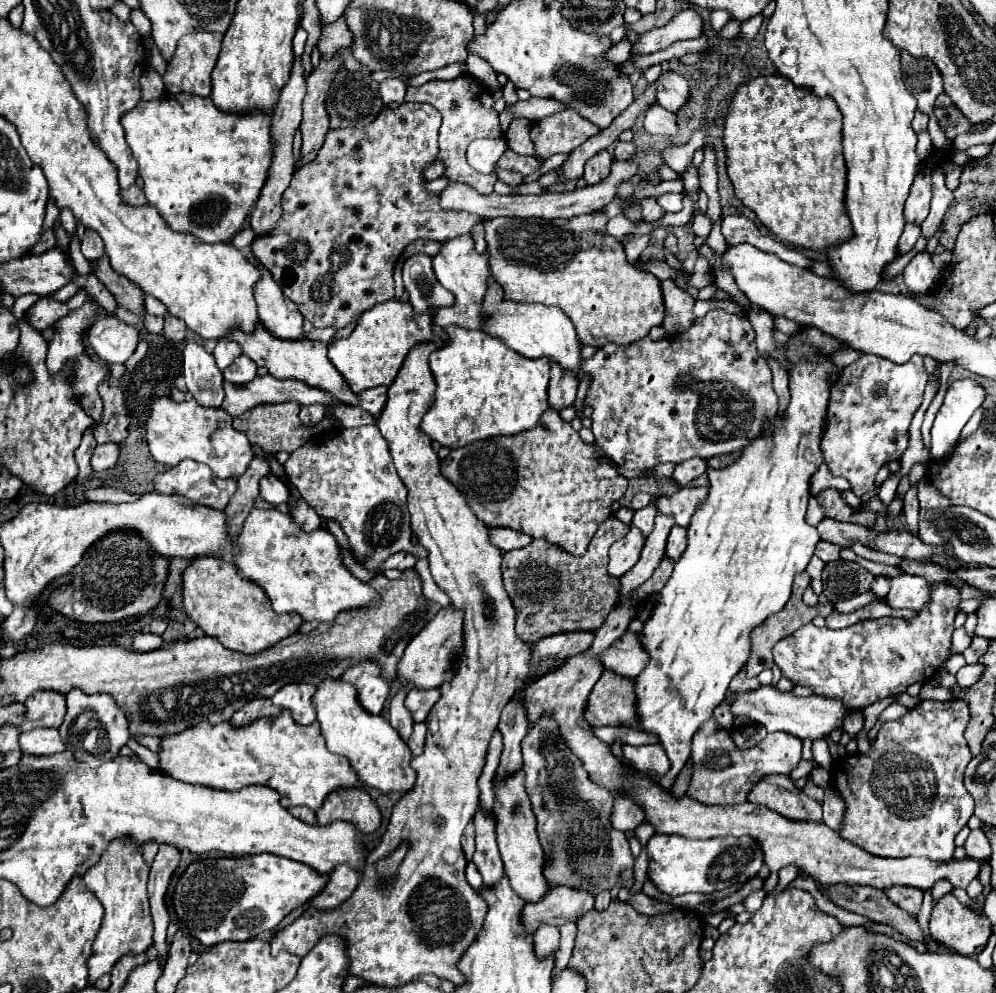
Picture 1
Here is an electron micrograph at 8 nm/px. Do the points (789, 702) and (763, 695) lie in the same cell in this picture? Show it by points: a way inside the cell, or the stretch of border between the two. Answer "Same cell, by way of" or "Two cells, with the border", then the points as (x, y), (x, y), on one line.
Same cell, by way of (776, 702)

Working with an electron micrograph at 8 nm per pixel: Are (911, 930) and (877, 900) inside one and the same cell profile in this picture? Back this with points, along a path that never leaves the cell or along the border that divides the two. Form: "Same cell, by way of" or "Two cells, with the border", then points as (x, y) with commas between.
Same cell, by way of (896, 914)

